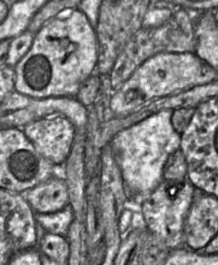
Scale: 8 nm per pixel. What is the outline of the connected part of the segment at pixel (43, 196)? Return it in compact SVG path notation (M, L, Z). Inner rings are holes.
M62 175L55 176L20 194L36 213L54 213L69 203L68 186Z

